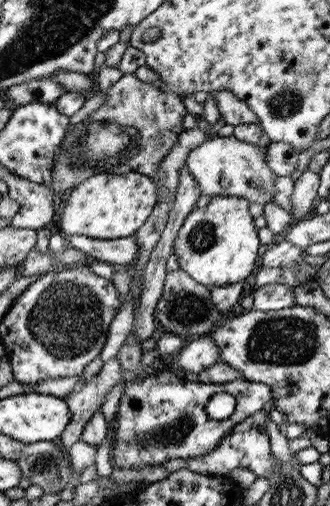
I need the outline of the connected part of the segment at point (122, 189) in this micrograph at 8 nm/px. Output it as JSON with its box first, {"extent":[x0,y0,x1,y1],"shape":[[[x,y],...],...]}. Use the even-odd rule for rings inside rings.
{"extent":[58,171,157,239],"shape":[[[134,171],[126,174],[103,172],[87,175],[65,195],[58,227],[64,237],[84,235],[93,239],[117,239],[131,236],[147,219],[157,199],[156,185],[146,175]]]}

